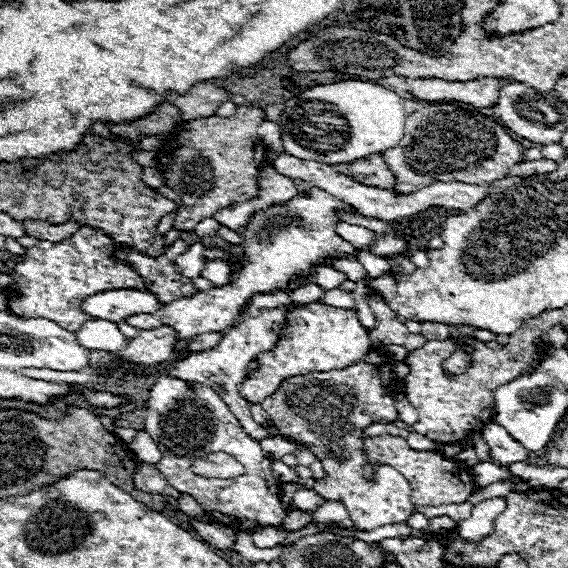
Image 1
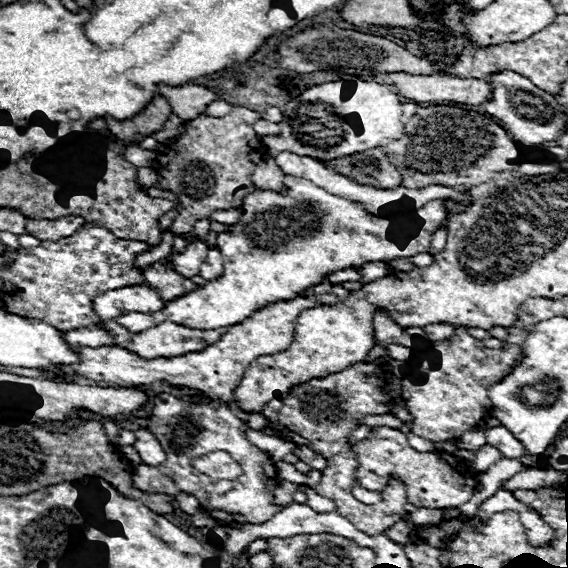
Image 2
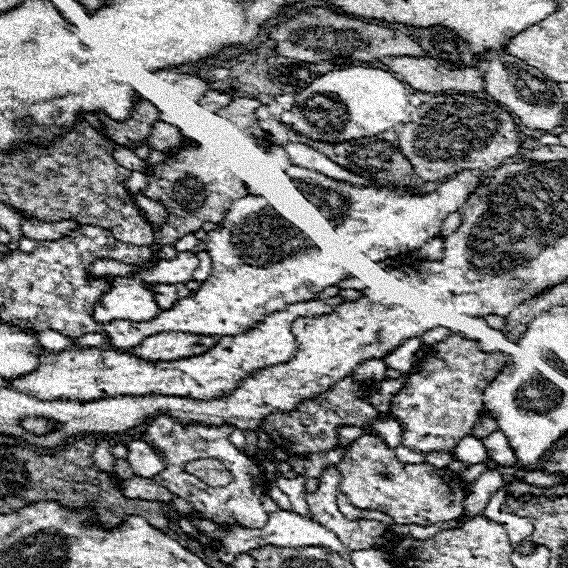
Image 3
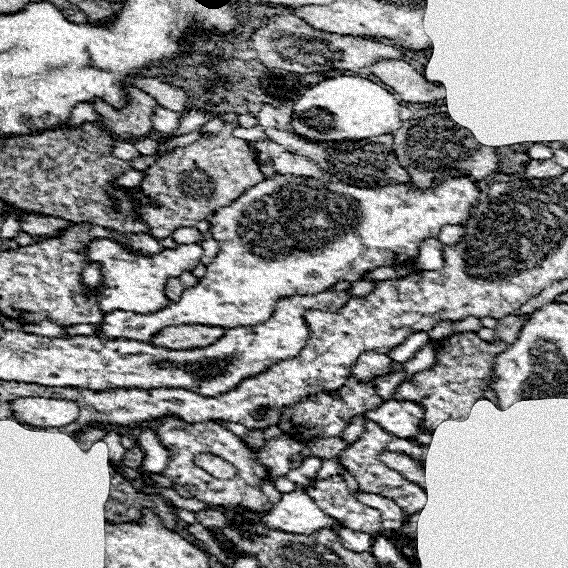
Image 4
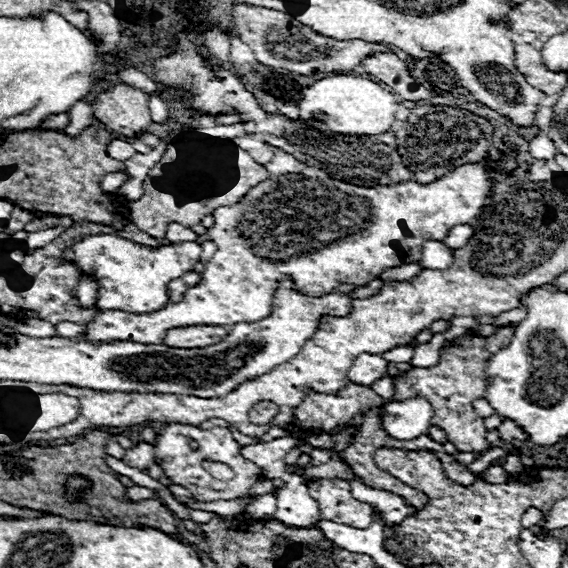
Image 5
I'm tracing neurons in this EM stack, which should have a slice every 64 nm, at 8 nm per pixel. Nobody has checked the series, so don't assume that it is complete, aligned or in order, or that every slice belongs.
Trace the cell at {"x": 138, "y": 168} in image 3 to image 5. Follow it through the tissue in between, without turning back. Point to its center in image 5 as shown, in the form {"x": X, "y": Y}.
{"x": 122, "y": 151}

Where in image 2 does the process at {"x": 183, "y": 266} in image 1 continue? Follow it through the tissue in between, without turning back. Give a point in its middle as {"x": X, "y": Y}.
{"x": 188, "y": 264}

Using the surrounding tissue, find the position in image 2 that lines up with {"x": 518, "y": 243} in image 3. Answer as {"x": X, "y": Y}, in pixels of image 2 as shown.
{"x": 509, "y": 255}

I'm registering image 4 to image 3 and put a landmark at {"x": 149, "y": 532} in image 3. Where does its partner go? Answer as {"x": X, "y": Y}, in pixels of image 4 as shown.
{"x": 156, "y": 522}

